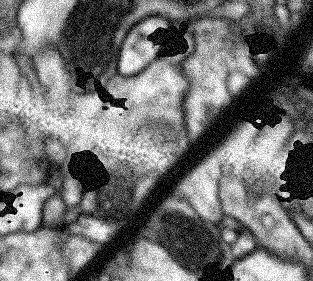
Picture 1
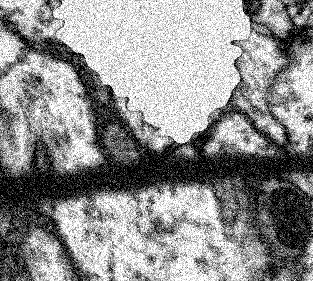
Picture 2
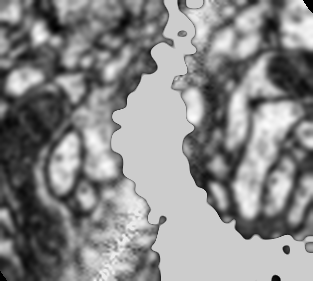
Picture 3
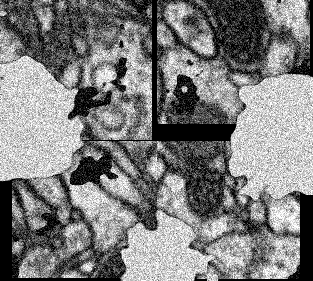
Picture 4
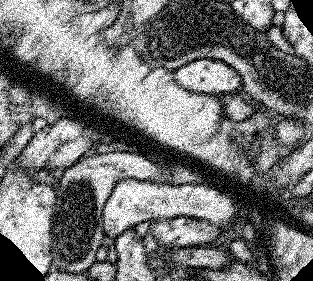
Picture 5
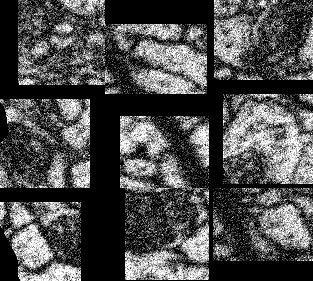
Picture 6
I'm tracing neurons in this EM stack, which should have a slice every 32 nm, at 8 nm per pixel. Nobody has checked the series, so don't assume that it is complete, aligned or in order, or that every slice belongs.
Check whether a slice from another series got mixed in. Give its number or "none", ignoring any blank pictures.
2

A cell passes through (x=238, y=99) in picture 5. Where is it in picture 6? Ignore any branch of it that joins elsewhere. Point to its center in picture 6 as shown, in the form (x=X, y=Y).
(x=140, y=166)

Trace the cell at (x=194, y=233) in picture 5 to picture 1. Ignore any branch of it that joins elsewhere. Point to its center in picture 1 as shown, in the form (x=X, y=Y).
(x=273, y=137)

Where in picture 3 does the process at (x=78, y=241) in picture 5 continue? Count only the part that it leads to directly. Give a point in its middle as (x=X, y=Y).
(x=310, y=79)

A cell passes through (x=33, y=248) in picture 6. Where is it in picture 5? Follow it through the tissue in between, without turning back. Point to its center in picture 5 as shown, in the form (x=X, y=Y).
(x=254, y=8)

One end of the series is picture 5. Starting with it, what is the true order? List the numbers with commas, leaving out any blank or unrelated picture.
5, 3, 1, 4, 6

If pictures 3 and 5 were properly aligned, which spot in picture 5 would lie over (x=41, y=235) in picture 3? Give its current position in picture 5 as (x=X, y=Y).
(x=284, y=78)

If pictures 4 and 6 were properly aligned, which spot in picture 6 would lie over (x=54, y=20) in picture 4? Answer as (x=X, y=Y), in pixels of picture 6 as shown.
(x=67, y=51)

